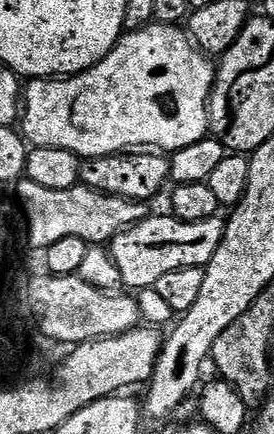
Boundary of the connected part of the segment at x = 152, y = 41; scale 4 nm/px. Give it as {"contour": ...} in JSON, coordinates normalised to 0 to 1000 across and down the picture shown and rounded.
{"contour":[[[547,53],[522,67],[460,74],[427,94],[427,104],[376,134],[358,150],[310,168],[248,182],[120,182],[84,205],[84,258],[69,272],[69,297],[95,327],[120,339],[215,339],[230,348],[259,348],[277,362],[401,362],[412,353],[515,348],[540,339],[558,348],[642,348],[668,339],[697,339],[697,329],[752,323],[763,295],[763,224],[777,217],[785,150],[752,124],[704,101],[701,85],[672,65],[639,58],[580,58]]]}

